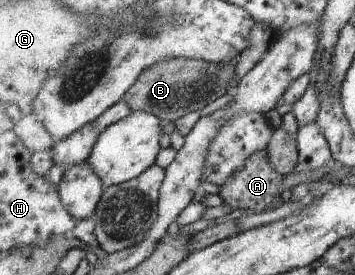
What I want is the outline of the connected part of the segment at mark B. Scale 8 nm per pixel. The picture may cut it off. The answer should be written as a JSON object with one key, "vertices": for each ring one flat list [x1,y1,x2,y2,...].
{"vertices":[[175,58,146,69,135,85,129,89,123,100,133,110,143,110,157,114,164,121,177,121,180,117,203,109,212,101,226,96,228,89,237,87,237,67,239,61,214,64,207,60]]}

